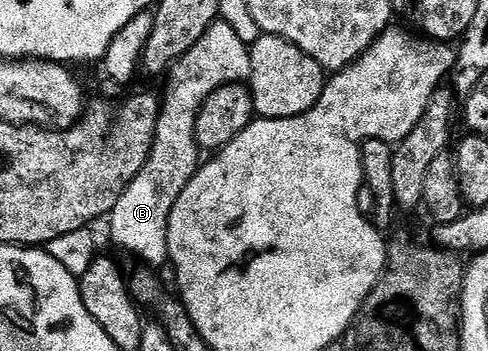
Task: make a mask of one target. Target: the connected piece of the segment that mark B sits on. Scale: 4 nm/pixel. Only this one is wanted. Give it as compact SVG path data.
M214 22L211 28L167 71L169 83L165 86L165 98L160 99L155 140L143 172L131 180L129 187L119 196L119 204L108 214L109 234L121 250L126 250L149 268L166 265L169 262L167 224L179 192L187 188L193 173L199 168L197 154L199 147L195 140L195 124L201 106L215 92L229 82L244 83L251 72L250 47L239 36L235 36L231 24Z

